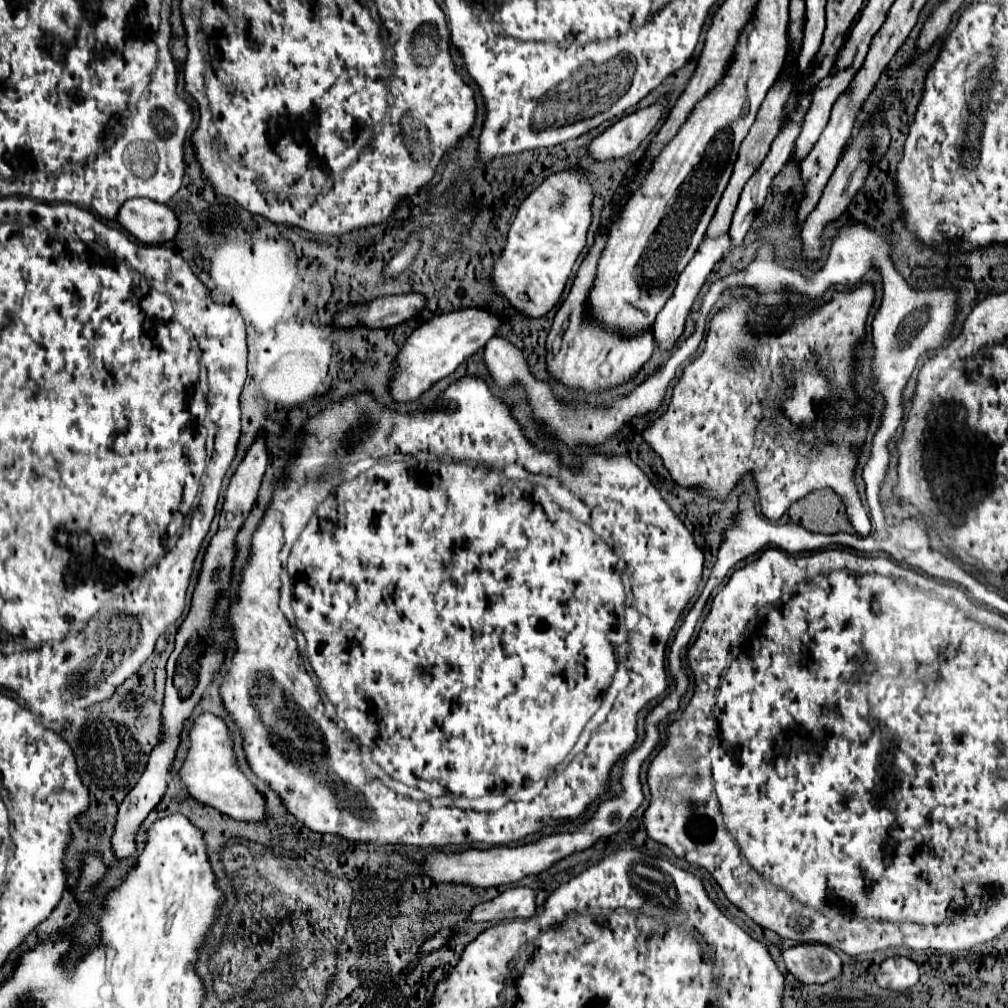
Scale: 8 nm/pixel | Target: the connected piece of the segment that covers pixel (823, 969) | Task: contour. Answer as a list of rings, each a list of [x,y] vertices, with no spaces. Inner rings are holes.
[[[803,943],[781,949],[787,971],[801,983],[827,983],[841,973],[841,959],[827,945]]]

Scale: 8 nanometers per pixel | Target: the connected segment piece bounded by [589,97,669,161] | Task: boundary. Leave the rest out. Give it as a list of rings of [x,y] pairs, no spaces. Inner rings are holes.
[[[659,97],[651,107],[639,109],[621,117],[603,135],[591,141],[589,153],[597,161],[607,161],[607,159],[627,157],[629,153],[637,151],[641,141],[653,131],[653,127],[661,119],[661,113],[667,105],[669,105],[669,99]]]

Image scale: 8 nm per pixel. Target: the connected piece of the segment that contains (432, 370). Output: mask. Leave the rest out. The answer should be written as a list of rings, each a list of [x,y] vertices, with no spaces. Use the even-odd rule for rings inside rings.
[[[467,307],[461,311],[453,311],[429,319],[417,331],[413,331],[405,347],[399,351],[397,379],[391,383],[391,395],[397,401],[417,399],[433,383],[451,375],[467,357],[471,357],[481,347],[485,347],[485,343],[493,335],[497,335],[501,325],[503,325],[501,315],[493,315],[489,309],[479,309],[479,307]]]

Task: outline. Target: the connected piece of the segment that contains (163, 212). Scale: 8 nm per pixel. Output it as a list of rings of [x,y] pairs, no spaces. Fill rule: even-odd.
[[[131,199],[127,201],[117,221],[133,237],[143,243],[165,243],[171,241],[179,229],[179,219],[167,205],[159,205],[151,199]]]

